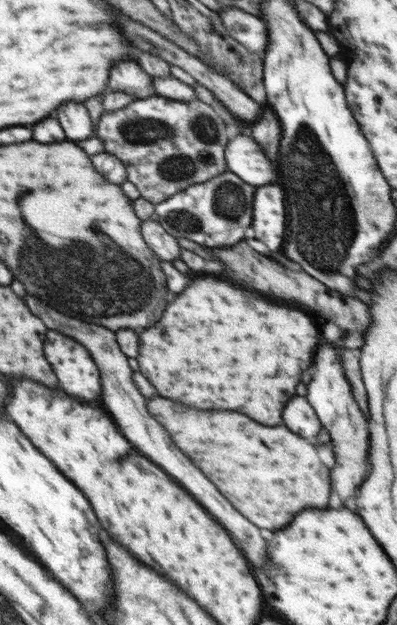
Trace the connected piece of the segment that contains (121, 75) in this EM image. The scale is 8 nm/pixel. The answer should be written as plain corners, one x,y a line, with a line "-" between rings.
126,60
126,62
114,64
114,68
110,70
108,90
104,92
111,93
112,90
118,90
132,93
135,98
144,99
146,95
156,94
151,80
152,77
139,64

